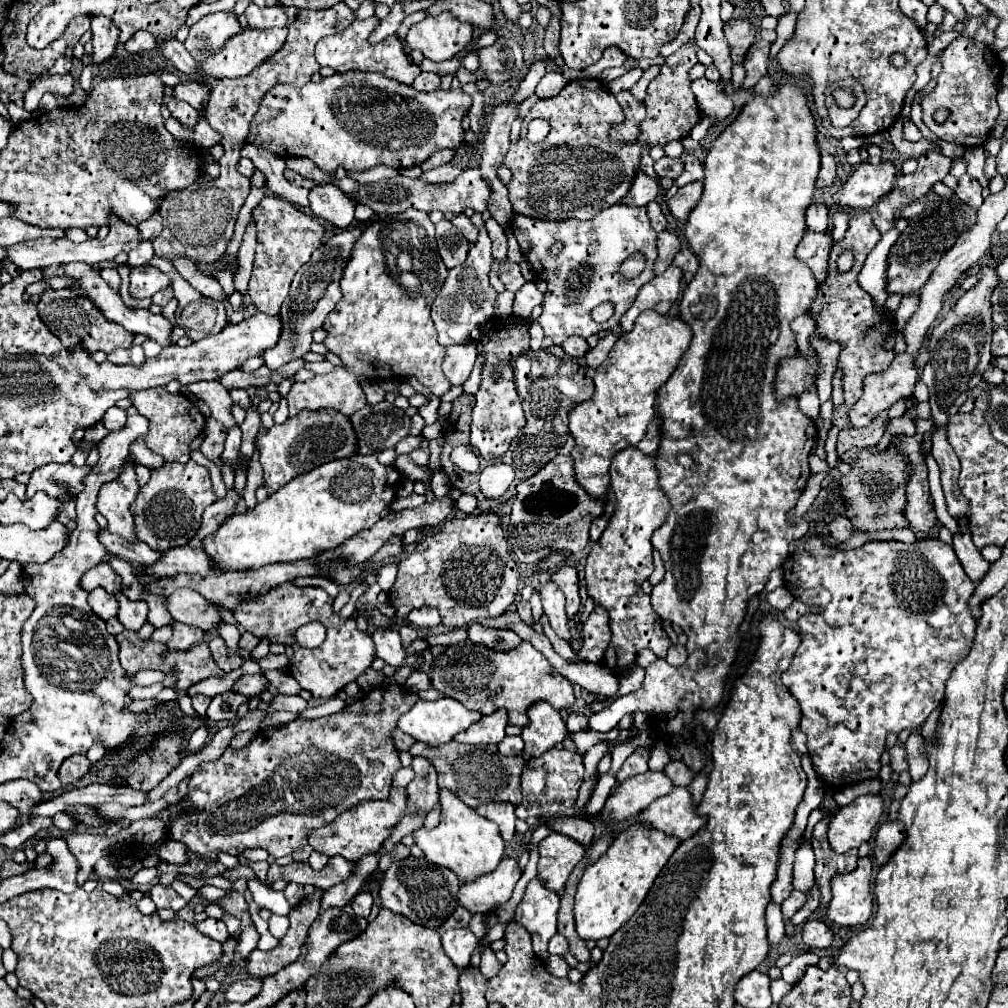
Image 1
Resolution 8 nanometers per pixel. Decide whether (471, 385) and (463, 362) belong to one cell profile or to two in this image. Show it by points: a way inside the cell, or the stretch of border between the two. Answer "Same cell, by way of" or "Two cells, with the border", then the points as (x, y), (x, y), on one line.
Two cells, with the border (464, 386), (465, 381), (469, 378), (469, 375), (472, 373), (478, 354)

